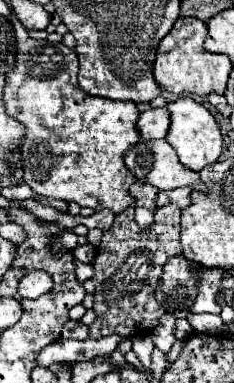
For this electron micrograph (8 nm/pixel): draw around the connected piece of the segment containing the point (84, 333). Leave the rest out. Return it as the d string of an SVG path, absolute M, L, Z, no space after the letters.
M67 321L65 327L63 327L63 337L67 337L67 339L87 339L89 327L81 321Z

